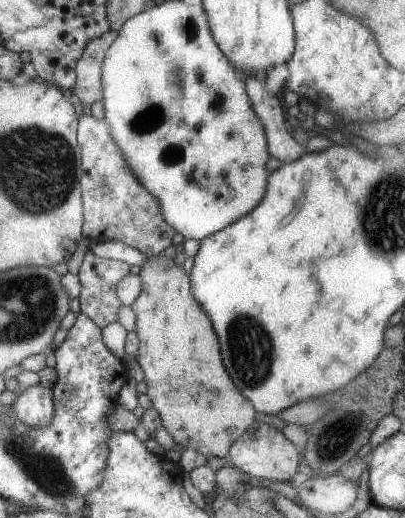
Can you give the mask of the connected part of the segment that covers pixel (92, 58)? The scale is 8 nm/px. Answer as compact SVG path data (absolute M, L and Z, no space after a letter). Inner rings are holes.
M111 29L102 37L89 41L76 64L76 85L72 87L71 93L80 99L87 110L94 103L103 101L101 65L116 36L117 32Z

